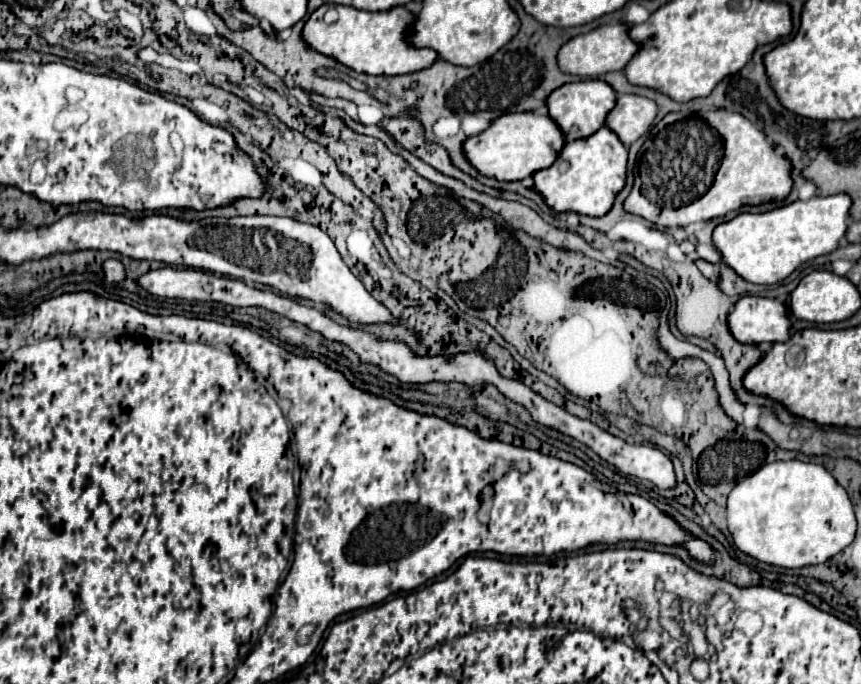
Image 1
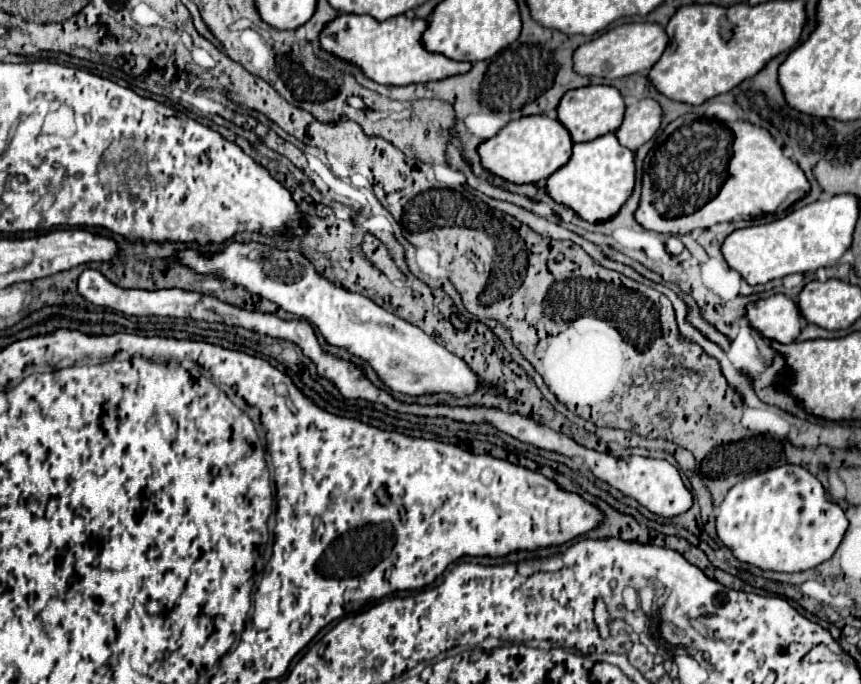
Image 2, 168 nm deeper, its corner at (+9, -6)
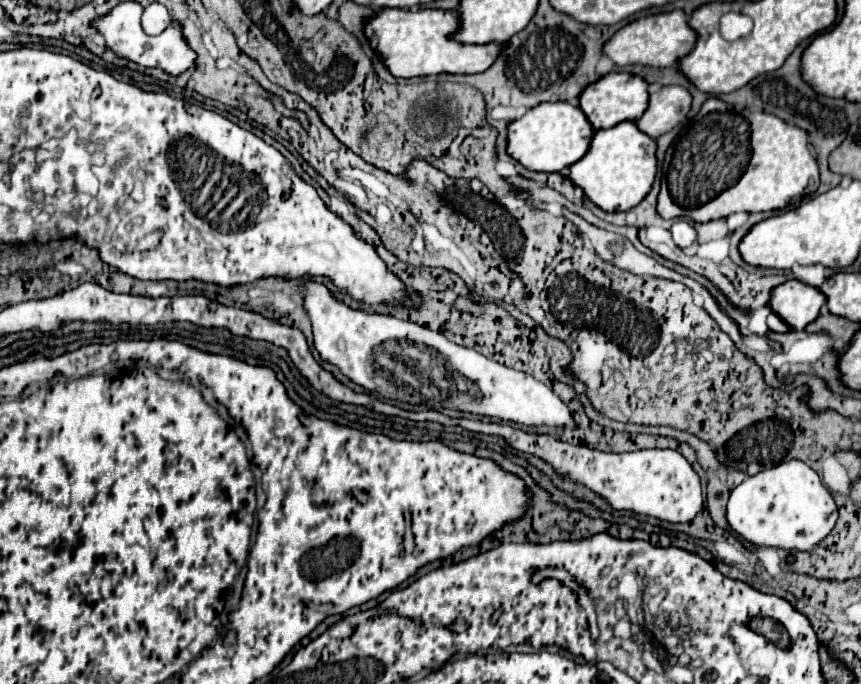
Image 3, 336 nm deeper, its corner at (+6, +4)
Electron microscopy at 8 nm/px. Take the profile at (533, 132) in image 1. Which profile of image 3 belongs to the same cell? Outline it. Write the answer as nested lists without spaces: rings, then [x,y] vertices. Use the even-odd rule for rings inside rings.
[[[545,102],[509,124],[507,152],[529,170],[563,172],[587,154],[593,134],[595,130],[579,106],[569,102]]]

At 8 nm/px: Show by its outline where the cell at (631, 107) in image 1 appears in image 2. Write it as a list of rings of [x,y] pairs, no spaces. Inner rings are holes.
[[[632,100],[626,104],[624,122],[614,134],[622,146],[626,146],[628,150],[636,150],[658,132],[660,118],[662,108],[656,100]]]

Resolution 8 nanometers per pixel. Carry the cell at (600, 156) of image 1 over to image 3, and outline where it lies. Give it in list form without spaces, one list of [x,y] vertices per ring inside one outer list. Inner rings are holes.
[[[621,122],[609,130],[597,130],[589,152],[571,166],[571,182],[583,188],[585,196],[607,212],[629,210],[651,192],[657,174],[655,140],[637,128],[635,122]]]

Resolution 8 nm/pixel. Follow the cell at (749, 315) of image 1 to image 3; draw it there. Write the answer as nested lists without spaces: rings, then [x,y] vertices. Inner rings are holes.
[[[789,280],[773,290],[769,306],[791,328],[805,330],[819,316],[825,302],[827,296],[821,290],[799,280]]]

